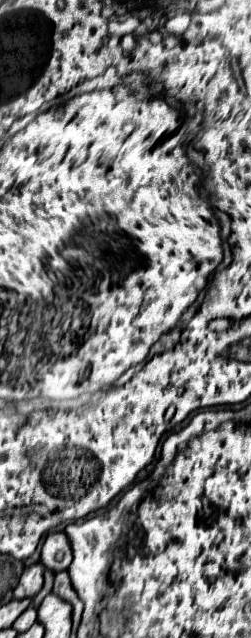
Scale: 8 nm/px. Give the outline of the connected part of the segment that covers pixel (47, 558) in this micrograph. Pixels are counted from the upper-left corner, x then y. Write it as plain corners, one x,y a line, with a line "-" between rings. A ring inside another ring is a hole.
51,532
45,538
43,550
41,550
41,564
53,572
61,572
67,570
67,566
71,564
71,548
69,548
69,540
65,536
65,532
-
57,552
63,552
63,560
57,560

